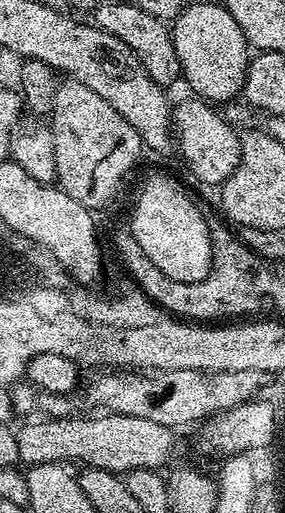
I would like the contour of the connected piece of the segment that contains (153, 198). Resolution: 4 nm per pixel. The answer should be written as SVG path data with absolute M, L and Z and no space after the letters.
M156 173L140 189L136 206L132 209L130 228L138 247L146 251L146 259L182 283L194 283L206 279L212 269L212 244L206 227L204 209L192 202L192 197L172 177Z

